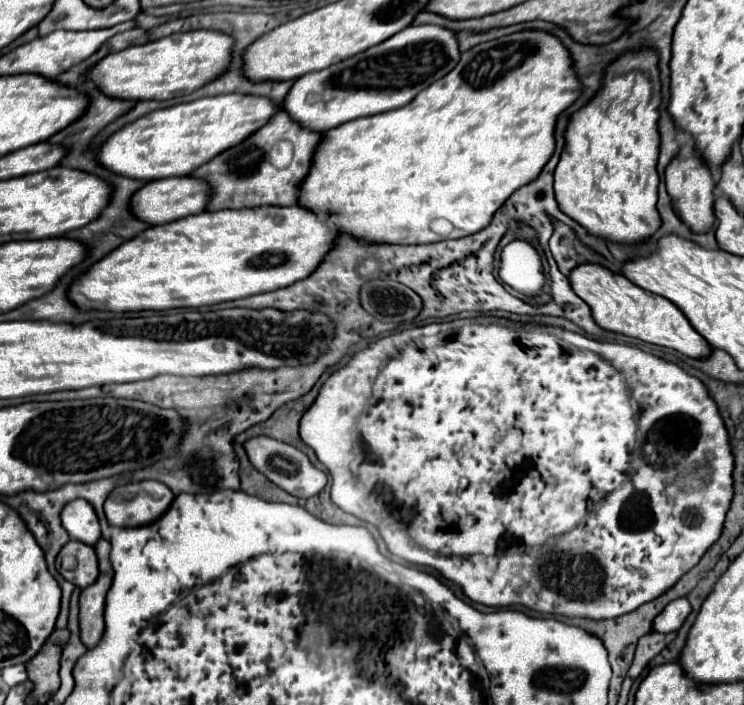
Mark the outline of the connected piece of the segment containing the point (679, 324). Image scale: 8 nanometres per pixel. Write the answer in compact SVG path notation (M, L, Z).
M580 265L570 273L570 283L574 293L590 305L596 325L606 331L634 337L652 345L662 345L692 359L706 359L712 351L710 343L706 343L706 339L694 331L686 315L682 315L674 303L634 287L634 283L630 283L624 275L612 273L600 265Z

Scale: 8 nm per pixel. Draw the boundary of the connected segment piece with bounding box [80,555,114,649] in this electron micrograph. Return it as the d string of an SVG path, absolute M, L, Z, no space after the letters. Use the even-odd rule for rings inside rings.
M98 555L100 561L100 577L90 587L80 593L80 627L82 627L82 643L88 649L96 647L96 643L104 635L104 605L106 595L112 585L112 563L110 555Z

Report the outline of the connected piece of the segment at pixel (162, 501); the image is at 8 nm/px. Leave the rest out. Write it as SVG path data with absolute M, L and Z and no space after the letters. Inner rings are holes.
M142 481L116 487L106 503L104 513L110 525L144 527L158 521L172 505L174 493L158 481Z

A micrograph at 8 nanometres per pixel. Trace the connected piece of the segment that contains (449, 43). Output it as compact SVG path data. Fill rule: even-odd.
M410 25L386 43L296 79L284 99L286 113L292 113L302 127L328 131L358 117L378 115L408 105L422 89L442 79L452 67L456 67L458 59L460 45L454 31L438 25Z

